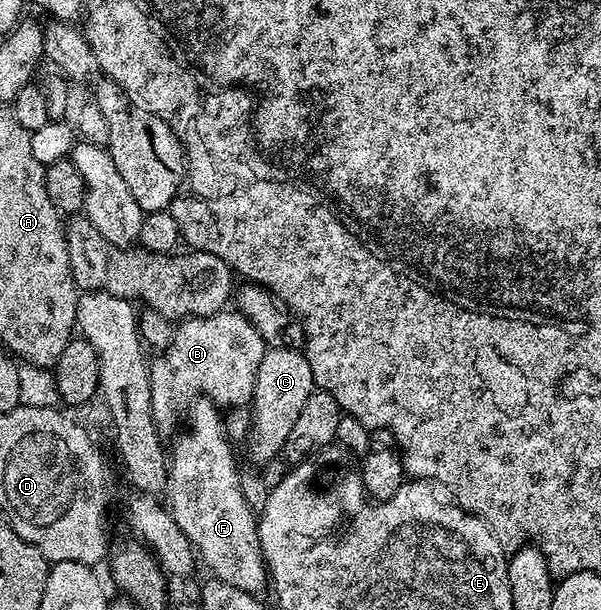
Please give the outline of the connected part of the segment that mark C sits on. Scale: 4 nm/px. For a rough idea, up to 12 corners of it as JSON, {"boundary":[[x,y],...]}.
{"boundary":[[267,349],[256,376],[252,461],[285,451],[315,390],[302,350]]}

